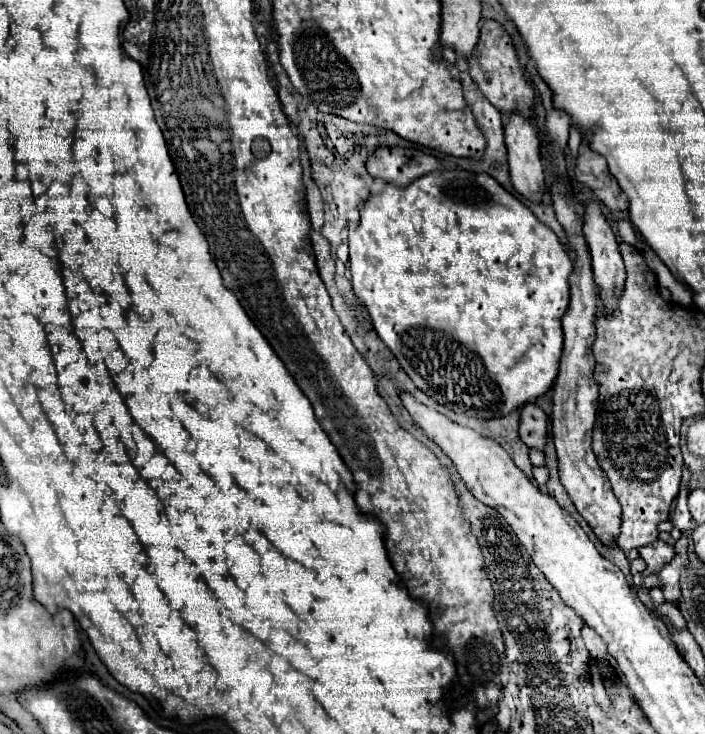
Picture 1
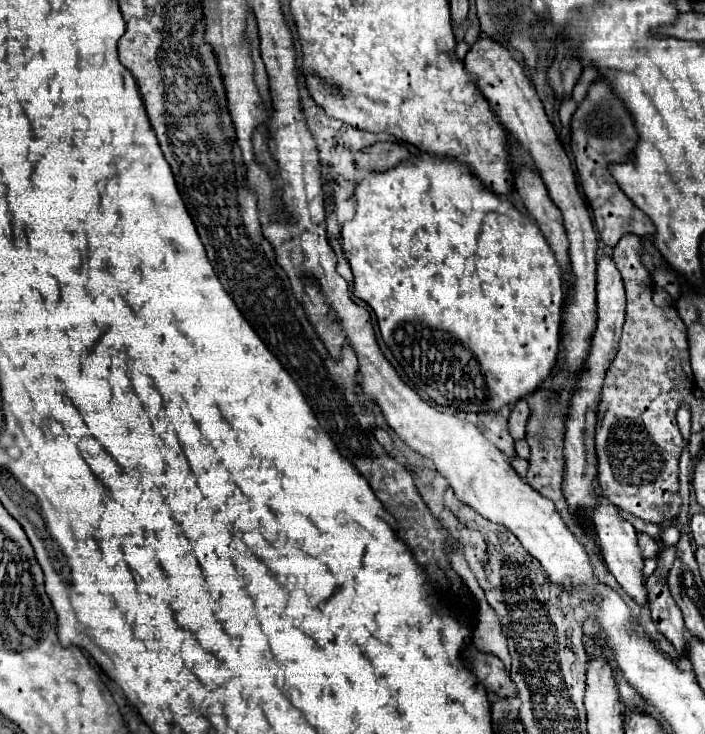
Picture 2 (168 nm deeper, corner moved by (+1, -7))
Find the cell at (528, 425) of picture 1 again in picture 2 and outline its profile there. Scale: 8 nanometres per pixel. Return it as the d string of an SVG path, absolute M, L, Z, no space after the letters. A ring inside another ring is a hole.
M520 399L520 401L512 407L512 411L510 411L510 419L508 419L508 429L510 429L510 435L512 435L514 439L524 439L524 435L526 435L526 421L528 421L528 415L530 415L528 405L526 405L524 399Z

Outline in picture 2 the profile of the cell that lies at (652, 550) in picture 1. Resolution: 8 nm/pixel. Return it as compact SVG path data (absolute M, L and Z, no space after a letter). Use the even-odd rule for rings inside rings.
M638 533L638 545L640 545L640 553L648 559L648 557L656 557L656 539L652 539L646 533Z

